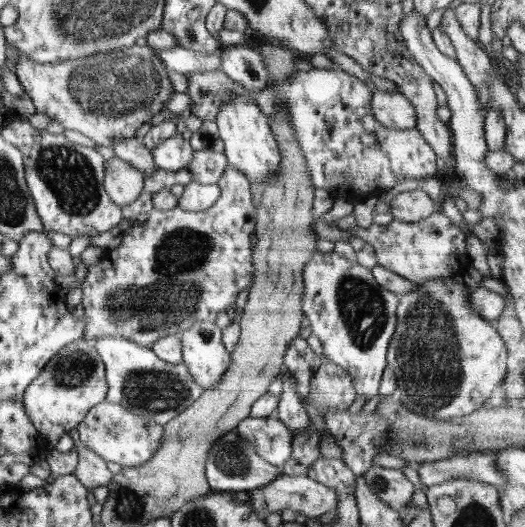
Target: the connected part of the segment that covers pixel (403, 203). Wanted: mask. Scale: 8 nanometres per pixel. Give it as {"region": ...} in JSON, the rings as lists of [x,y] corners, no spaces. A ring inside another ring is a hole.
{"region":[[[423,191],[403,192],[389,203],[393,221],[415,223],[432,216],[436,210],[433,200]]]}

